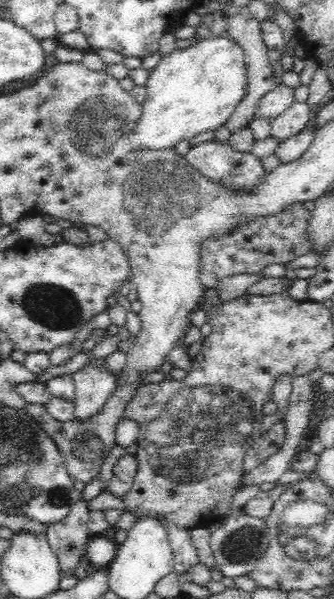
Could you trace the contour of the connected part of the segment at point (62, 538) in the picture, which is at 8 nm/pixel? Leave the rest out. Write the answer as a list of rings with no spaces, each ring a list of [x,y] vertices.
[[[79,499],[61,521],[49,524],[45,530],[45,536],[57,556],[61,575],[75,576],[77,567],[83,565],[91,538],[88,519],[87,503]]]

